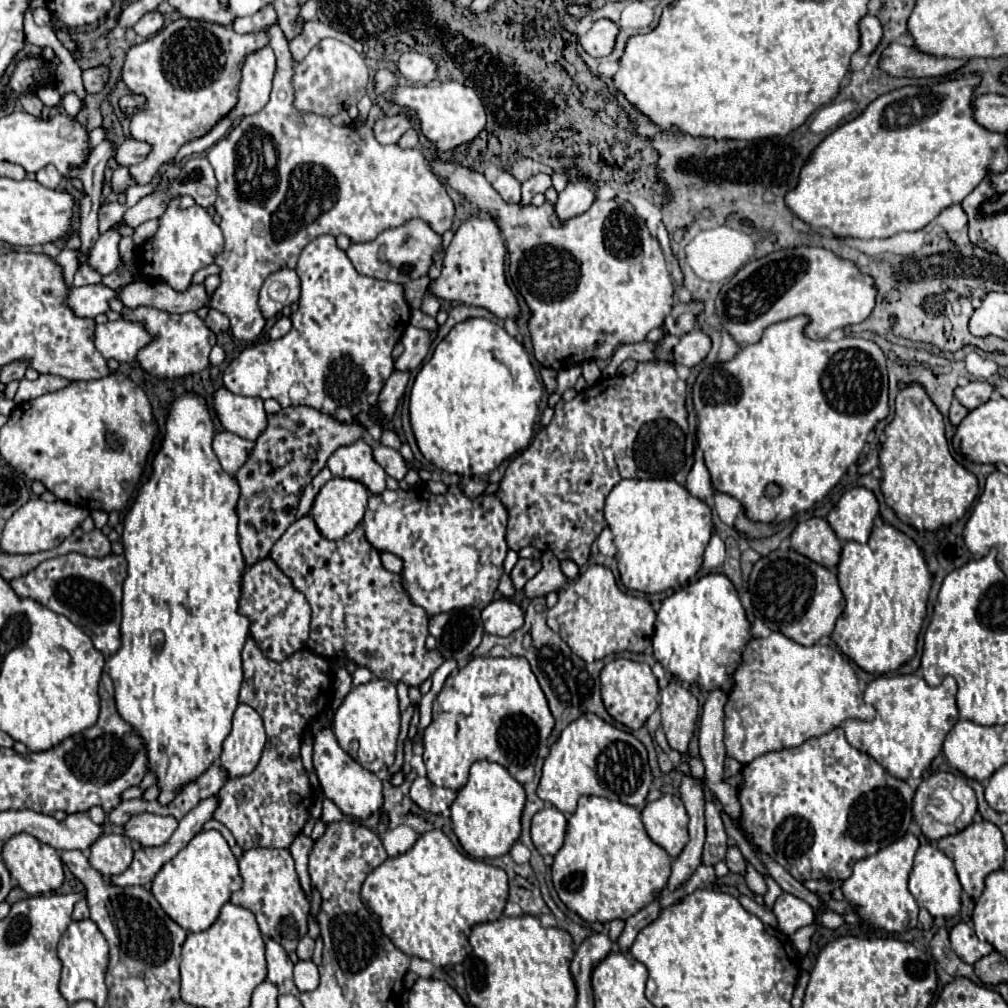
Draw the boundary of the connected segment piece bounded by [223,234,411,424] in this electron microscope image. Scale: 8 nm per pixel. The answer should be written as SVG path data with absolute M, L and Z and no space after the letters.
M331 234L317 236L311 244L307 244L307 248L303 248L295 272L301 278L301 296L297 312L291 314L291 330L279 340L269 340L243 350L223 374L225 388L239 396L259 396L263 400L273 398L287 408L293 404L289 398L291 386L301 382L307 388L307 398L303 400L305 406L325 410L325 414L343 424L355 424L361 412L367 416L379 416L379 392L395 370L391 352L395 342L401 340L401 334L409 326L411 318L403 286L357 274L347 252L337 246L335 236Z

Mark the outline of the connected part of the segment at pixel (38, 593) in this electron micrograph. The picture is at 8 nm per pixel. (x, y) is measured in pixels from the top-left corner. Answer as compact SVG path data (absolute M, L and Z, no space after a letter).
M77 552L45 560L27 576L11 580L11 588L23 596L33 598L47 606L49 610L63 614L67 618L77 618L75 624L91 638L93 646L105 654L113 656L119 650L119 624L121 624L121 586L127 578L127 562L123 556L109 554L105 558L89 558Z

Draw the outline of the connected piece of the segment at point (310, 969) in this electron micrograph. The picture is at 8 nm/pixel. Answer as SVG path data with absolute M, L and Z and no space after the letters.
M299 960L295 964L295 972L293 972L293 980L295 986L305 992L305 990L315 990L319 986L319 970L313 964L313 960Z

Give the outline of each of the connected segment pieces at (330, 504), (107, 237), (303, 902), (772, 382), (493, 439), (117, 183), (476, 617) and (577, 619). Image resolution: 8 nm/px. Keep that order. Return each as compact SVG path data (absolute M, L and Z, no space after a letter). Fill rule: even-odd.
M331 478L317 494L311 516L325 538L339 540L363 520L367 498L365 484L351 478Z
M121 220L119 224L111 226L93 246L93 250L89 252L89 260L91 264L95 264L95 268L99 268L99 272L105 276L109 272L113 272L119 262L121 262L121 256L119 256L119 240L121 240L121 234L119 234L119 226L125 226L125 222Z
M251 848L239 858L239 874L243 878L243 886L241 890L231 894L231 902L251 910L257 918L261 932L265 936L271 936L273 940L279 940L279 944L283 944L287 952L293 952L297 942L307 934L309 902L299 886L291 852Z
M795 316L795 318L789 318L789 320L769 326L763 332L763 338L759 342L747 344L745 348L741 348L735 354L735 358L731 358L729 362L715 362L711 366L701 368L701 372L695 380L695 386L693 386L693 406L695 406L697 418L699 418L697 444L703 450L703 458L705 458L705 466L709 468L711 482L713 482L715 490L741 500L747 516L751 516L751 520L755 520L755 522L781 522L785 518L791 518L795 512L807 511L822 501L831 492L831 488L843 478L847 468L857 462L871 428L875 428L875 424L881 422L889 414L887 370L885 370L885 356L883 356L881 348L875 342L869 342L863 338L853 338L853 336L847 336L837 342L811 340L809 336L805 336L805 328L809 322L811 320L807 316ZM769 484L777 484L781 488L781 494L775 498L769 498L765 494L765 488Z
M469 318L459 322L447 338L437 344L431 360L419 370L409 402L411 427L421 454L437 468L463 477L484 478L501 462L529 446L539 414L537 402L541 396L543 384L535 376L525 348L499 324L485 318Z
M119 166L115 172L113 172L113 190L115 192L121 192L121 190L127 190L131 184L135 184L129 176L129 170L125 166Z
M463 608L433 616L429 620L429 632L435 636L437 650L443 652L445 658L457 658L457 662L465 666L485 636L481 610Z
M589 566L573 584L559 592L559 600L547 610L547 624L585 662L599 660L615 652L643 652L651 644L655 610L645 598L619 590L607 566Z

